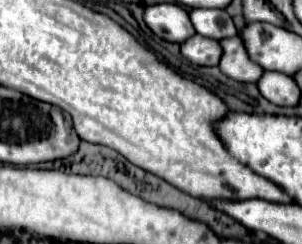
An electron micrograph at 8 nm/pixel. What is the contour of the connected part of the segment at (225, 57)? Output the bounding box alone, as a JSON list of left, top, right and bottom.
[219,36,263,82]

